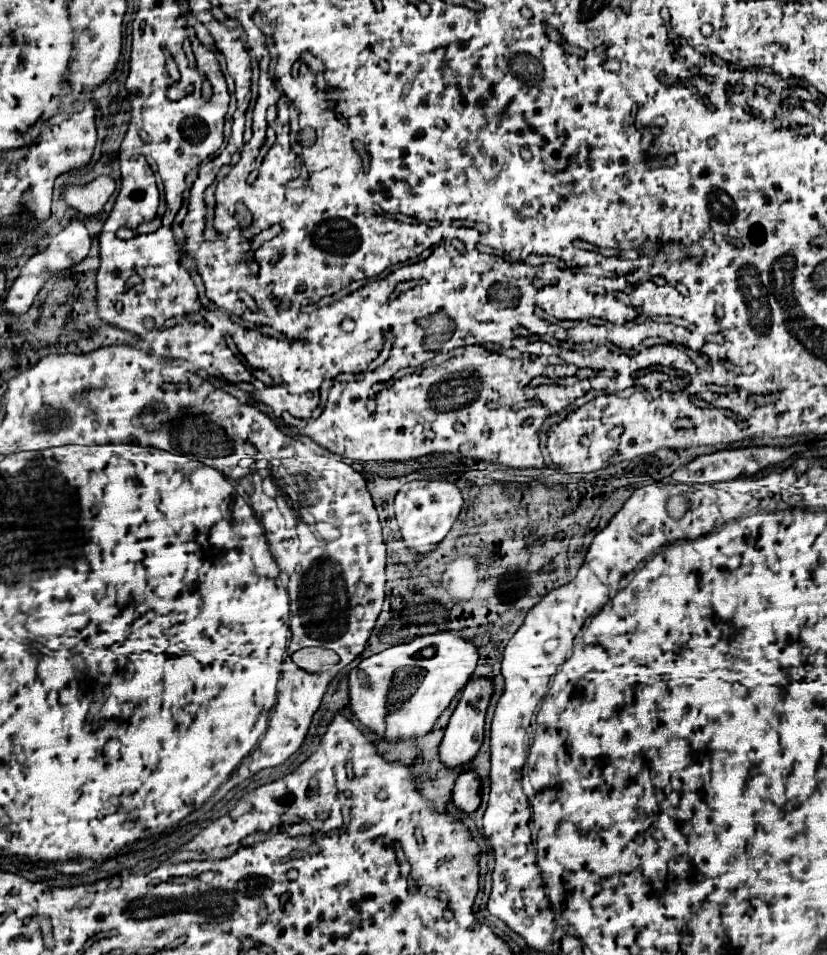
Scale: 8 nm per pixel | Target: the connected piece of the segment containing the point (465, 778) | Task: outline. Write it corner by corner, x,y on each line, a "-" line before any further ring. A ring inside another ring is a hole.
461,772
455,788
453,788
453,802
457,804
459,810
471,814
479,808
481,804
481,778
475,772

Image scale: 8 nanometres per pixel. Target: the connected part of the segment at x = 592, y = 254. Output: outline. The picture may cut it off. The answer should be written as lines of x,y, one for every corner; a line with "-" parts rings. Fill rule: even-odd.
573,244
573,246
569,248
569,254
565,252
565,254
561,257
567,267
580,268
587,265
587,267
590,268
592,265
599,264
600,260
597,260
598,254
599,252
597,251
586,251
579,249

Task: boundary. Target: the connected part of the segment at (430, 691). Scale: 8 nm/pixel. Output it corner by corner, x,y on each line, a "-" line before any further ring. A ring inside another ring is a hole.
439,632
439,634
423,634
415,636
409,642
391,646
379,654
373,654
359,662
355,670
349,674
349,696
351,696
351,710
361,724
369,730
377,732
379,736
387,738
387,742
399,740
413,740
421,738
431,732
437,716
449,706
455,694
467,684
479,660
477,646
471,640
465,640
461,634
453,632
-
359,670
365,674
365,680
359,680

